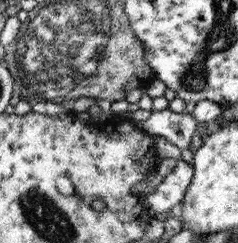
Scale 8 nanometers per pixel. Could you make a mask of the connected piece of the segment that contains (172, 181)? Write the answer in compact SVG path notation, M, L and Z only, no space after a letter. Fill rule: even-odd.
M179 155L177 165L165 179L153 190L153 194L144 197L145 208L149 216L155 218L158 213L167 214L177 204L183 202L185 191L193 176L193 167L189 160Z

